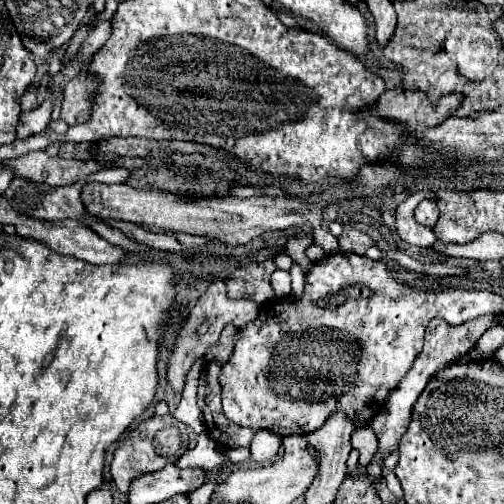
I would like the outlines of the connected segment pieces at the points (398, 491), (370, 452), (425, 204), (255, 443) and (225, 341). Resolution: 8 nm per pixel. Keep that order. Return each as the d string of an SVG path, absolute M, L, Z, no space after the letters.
M390 471L390 477L384 477L384 481L386 481L386 487L388 487L388 491L394 495L394 499L402 499L404 495L402 495L402 487L400 487L400 481L398 481L398 477Z
M366 427L366 431L364 429L354 431L352 447L360 451L360 465L362 467L366 467L370 463L370 459L374 457L376 445L378 445L378 441L376 441L376 435L374 435L374 431L370 427Z
M422 201L416 209L414 209L414 219L418 225L424 225L424 227L434 227L436 221L438 221L438 207L436 207L436 201Z
M258 431L250 441L250 459L256 463L272 461L282 447L282 437L274 435L272 431Z
M226 325L226 327L222 329L222 335L220 335L218 343L206 351L206 361L226 363L228 357L232 355L234 341L236 341L236 327L234 327L234 325Z

